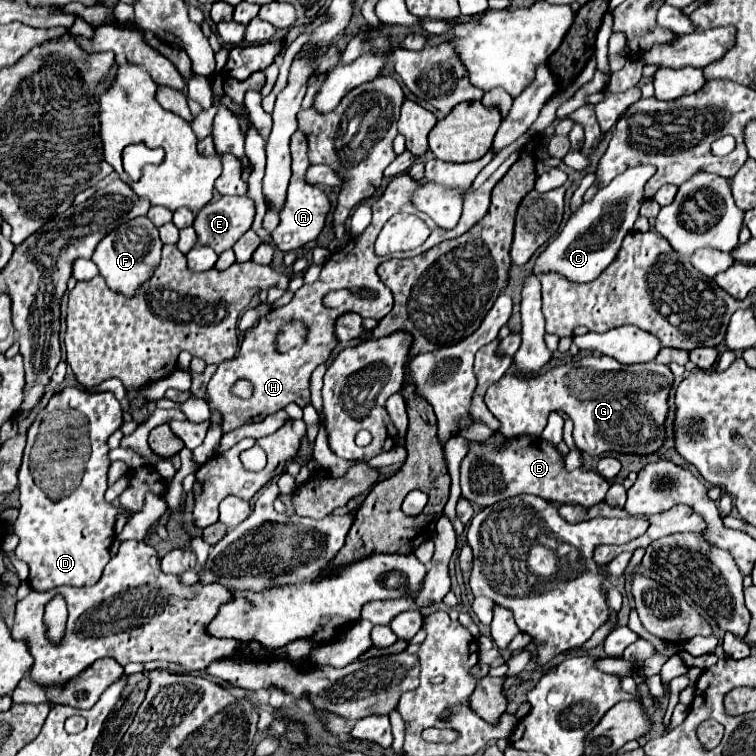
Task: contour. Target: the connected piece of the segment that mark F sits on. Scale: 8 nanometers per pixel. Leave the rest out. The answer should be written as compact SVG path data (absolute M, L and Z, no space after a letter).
M138 217L138 219L132 219L124 225L120 225L112 233L108 233L98 243L98 247L92 255L92 261L98 265L100 275L106 279L108 285L112 285L112 289L126 293L126 295L134 295L138 285L148 281L152 275L152 269L160 263L162 245L164 243L160 241L158 227L148 217Z

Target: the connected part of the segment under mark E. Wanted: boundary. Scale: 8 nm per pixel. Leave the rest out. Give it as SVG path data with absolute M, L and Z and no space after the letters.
M248 195L222 197L216 203L208 203L196 213L194 229L198 233L198 243L212 247L216 253L234 247L252 227L254 213L254 201Z

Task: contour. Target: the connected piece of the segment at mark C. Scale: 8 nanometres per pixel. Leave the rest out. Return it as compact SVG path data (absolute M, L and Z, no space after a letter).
M640 165L626 169L612 183L600 189L588 203L582 203L578 211L560 231L558 239L548 243L548 247L538 255L534 265L534 275L560 273L572 283L590 283L618 257L624 237L632 231L638 211L644 203L644 185L656 173L654 165Z

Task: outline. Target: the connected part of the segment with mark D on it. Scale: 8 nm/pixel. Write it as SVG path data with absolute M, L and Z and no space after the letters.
M64 387L54 393L30 425L22 467L18 471L20 509L14 533L20 537L16 555L30 567L28 581L32 589L48 591L60 585L90 587L100 579L104 565L110 561L110 545L114 541L114 521L118 509L104 499L110 467L108 437L120 429L120 425L122 409L112 391L94 393L78 387Z

